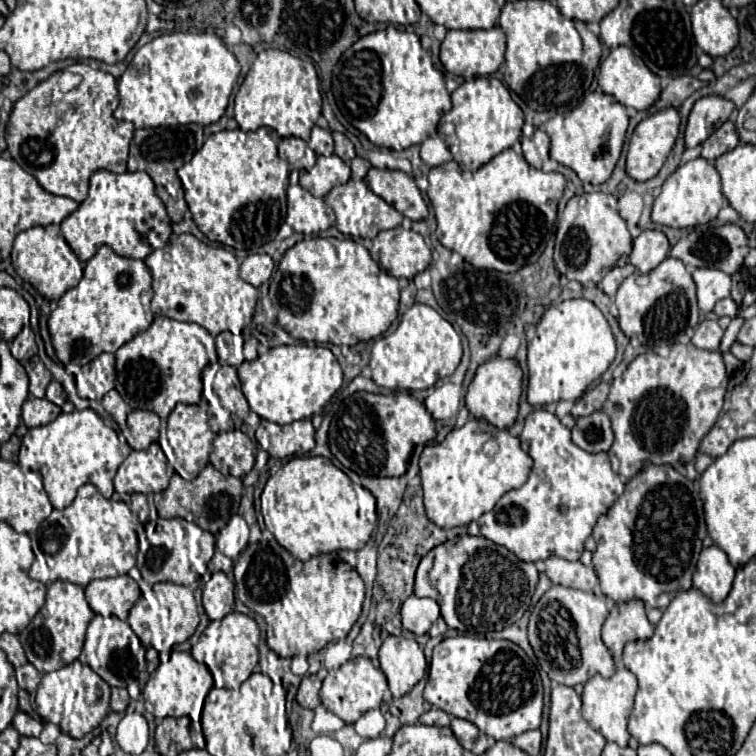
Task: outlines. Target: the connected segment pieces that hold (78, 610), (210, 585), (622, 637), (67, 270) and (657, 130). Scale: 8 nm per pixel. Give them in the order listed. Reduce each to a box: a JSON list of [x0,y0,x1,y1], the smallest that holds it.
[[18,582,94,672],[202,572,234,620],[602,600,654,662],[14,224,82,302],[626,108,680,182]]

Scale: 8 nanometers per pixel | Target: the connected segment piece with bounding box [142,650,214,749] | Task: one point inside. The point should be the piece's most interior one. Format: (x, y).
(177, 688)

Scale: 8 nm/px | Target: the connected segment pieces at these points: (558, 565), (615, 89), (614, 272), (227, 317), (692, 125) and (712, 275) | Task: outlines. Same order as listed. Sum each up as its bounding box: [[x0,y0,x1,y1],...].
[[546,556,598,592],[598,46,660,110],[600,262,636,298],[144,234,258,336],[684,96,734,148],[694,268,730,312]]

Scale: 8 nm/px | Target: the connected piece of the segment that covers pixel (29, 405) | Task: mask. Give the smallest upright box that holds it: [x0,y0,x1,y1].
[22,396,62,428]

